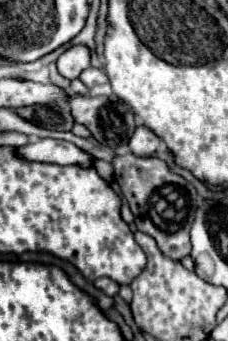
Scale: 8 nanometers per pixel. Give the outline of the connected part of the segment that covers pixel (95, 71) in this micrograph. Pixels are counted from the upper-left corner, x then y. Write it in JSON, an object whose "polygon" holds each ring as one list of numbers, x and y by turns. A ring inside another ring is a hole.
{"polygon":[[87,68,87,70,83,70,81,72,81,76,79,76,79,80,87,86,87,88,93,88,93,86,99,86,99,84,107,84,109,82,109,78,107,78,107,74,103,72,103,70,99,70,99,68]]}

